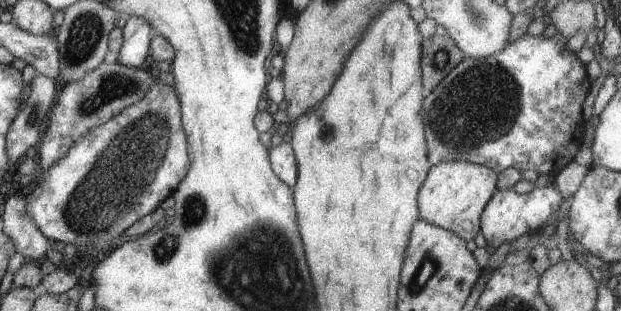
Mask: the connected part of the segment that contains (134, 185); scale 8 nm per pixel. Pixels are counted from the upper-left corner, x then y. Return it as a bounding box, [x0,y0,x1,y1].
[26,79,189,250]

